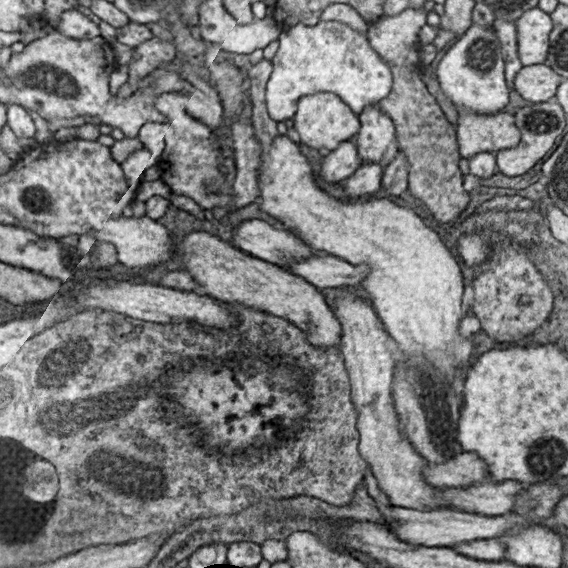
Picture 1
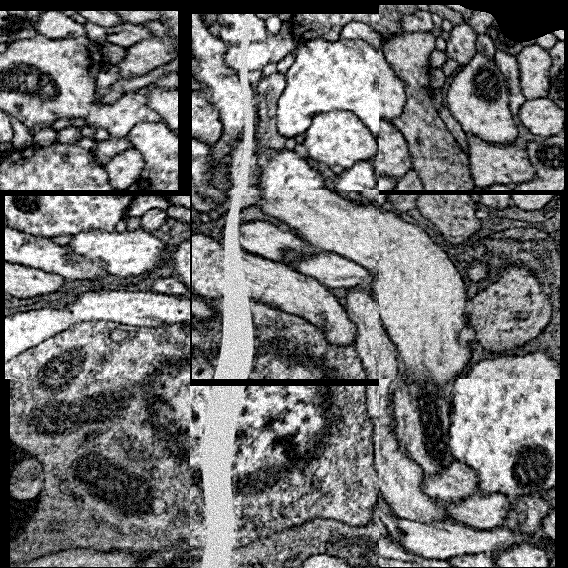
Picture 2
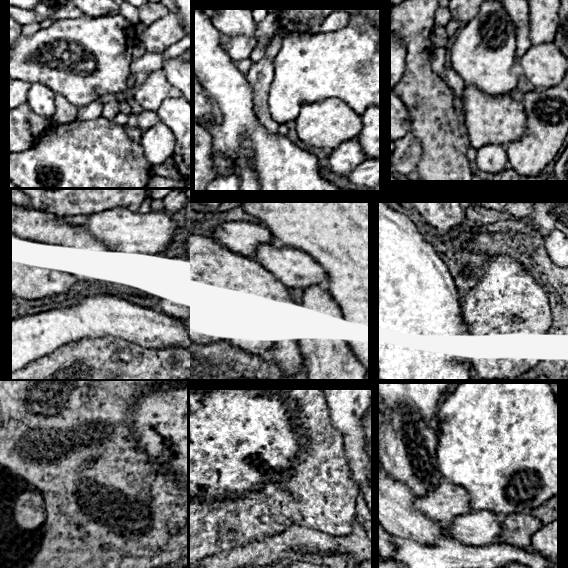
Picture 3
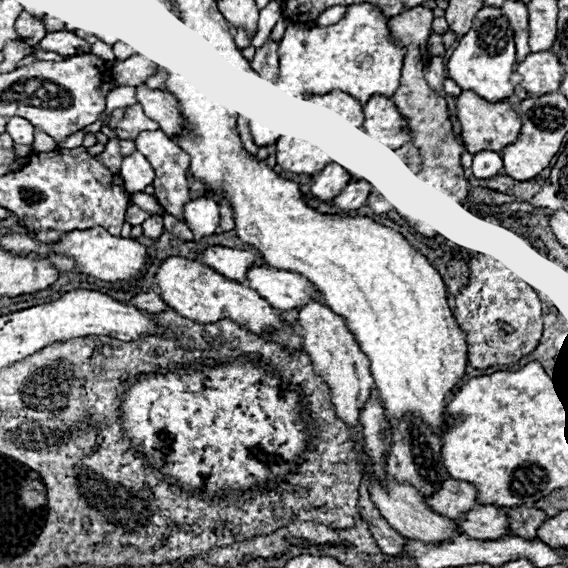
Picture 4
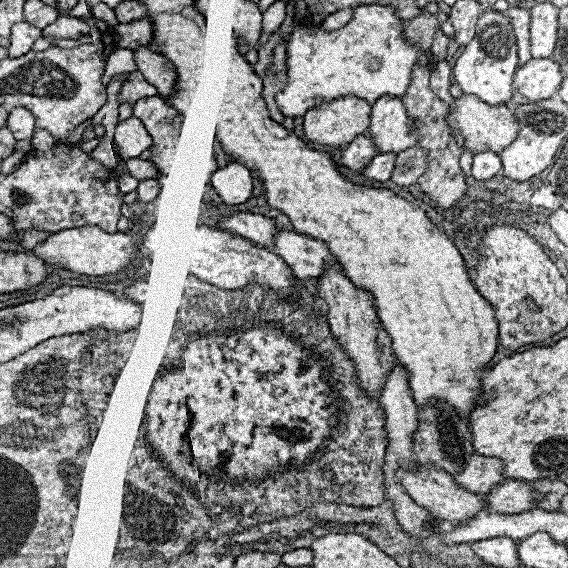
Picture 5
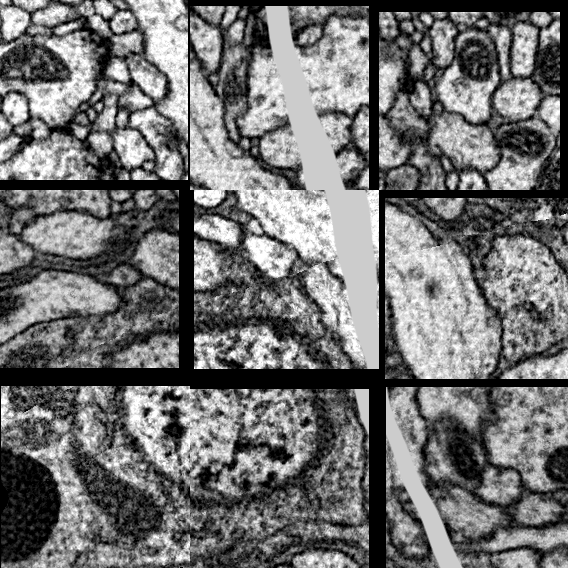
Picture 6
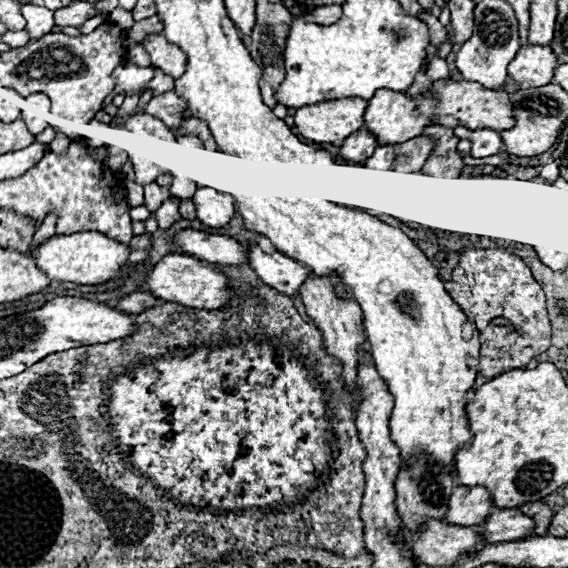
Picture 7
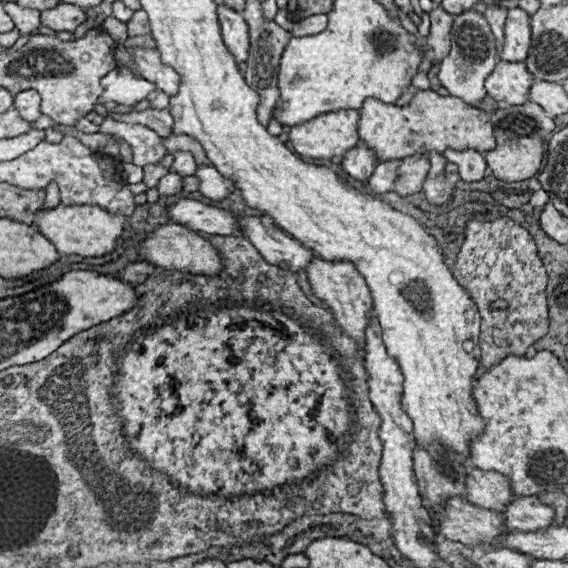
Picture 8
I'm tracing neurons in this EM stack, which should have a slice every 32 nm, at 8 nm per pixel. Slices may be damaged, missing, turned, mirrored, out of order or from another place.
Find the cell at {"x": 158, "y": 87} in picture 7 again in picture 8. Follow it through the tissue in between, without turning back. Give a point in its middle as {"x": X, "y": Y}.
{"x": 158, "y": 100}

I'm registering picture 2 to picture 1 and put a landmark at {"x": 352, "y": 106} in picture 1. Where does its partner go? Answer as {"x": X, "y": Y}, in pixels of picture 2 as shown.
{"x": 371, "y": 128}

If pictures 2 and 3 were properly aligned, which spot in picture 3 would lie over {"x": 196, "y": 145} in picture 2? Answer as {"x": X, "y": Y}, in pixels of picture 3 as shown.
{"x": 201, "y": 131}

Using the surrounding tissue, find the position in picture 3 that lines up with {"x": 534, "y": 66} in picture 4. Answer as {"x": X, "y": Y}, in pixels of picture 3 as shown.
{"x": 536, "y": 58}

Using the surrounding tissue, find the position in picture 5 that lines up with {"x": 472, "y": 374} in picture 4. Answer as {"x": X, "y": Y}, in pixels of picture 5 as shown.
{"x": 501, "y": 352}

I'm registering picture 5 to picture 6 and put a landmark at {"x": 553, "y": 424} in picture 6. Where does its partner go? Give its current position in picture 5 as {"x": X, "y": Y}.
{"x": 546, "y": 414}

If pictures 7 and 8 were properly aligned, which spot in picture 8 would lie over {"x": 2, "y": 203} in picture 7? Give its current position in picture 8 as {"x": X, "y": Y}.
{"x": 0, "y": 181}

